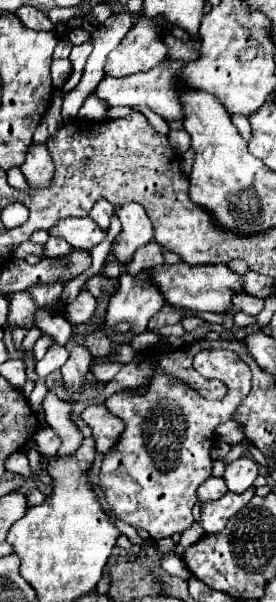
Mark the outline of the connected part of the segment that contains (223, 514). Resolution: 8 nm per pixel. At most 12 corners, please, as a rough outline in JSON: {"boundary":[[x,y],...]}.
{"boundary":[[227,492],[215,502],[203,504],[201,526],[207,534],[223,530],[253,496]]}

